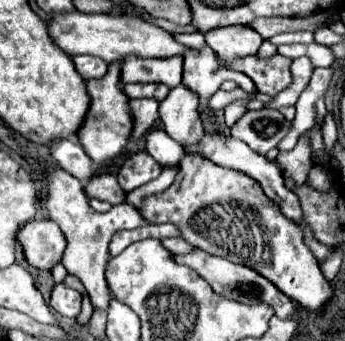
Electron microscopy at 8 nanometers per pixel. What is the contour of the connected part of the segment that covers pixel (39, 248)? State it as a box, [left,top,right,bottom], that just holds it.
[16,220,64,270]

